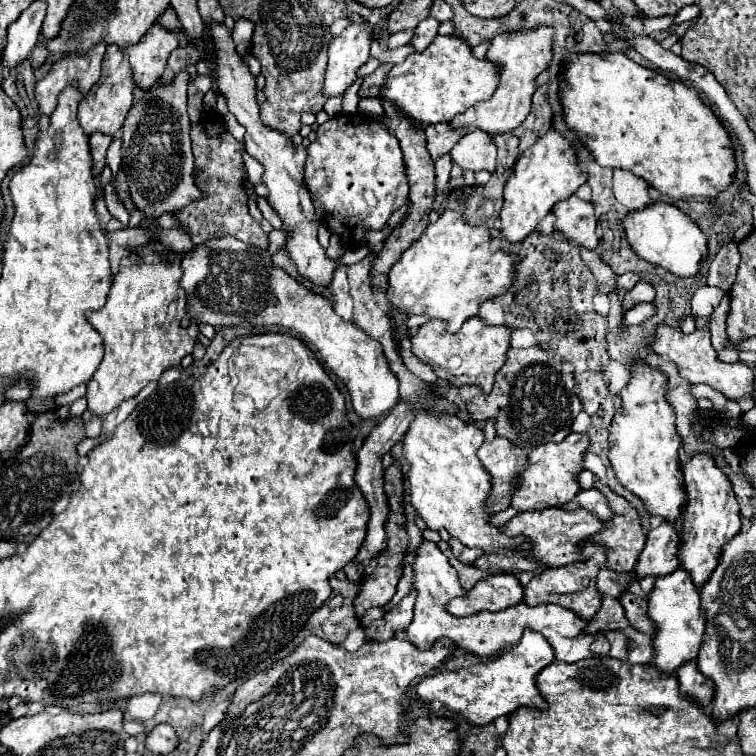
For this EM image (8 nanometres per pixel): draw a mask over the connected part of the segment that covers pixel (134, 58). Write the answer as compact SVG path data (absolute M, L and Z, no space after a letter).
M154 23L152 29L136 45L126 49L138 89L146 91L148 87L160 83L170 51L176 47L178 39L168 29Z

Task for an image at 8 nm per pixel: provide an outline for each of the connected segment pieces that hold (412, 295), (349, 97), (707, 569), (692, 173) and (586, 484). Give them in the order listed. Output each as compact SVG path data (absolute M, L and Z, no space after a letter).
M444 211L390 267L386 297L398 311L442 319L448 323L448 333L456 333L486 299L502 295L510 287L514 263L514 255L490 251L490 233L484 225L472 227L464 223L462 215Z
M357 78L355 82L346 90L343 95L342 113L353 114L357 111L359 102L358 91L361 86L362 79Z
M694 455L688 463L684 463L682 469L688 505L682 515L678 561L680 567L690 573L694 585L702 587L716 569L724 543L740 533L740 509L728 477L714 465L714 459L710 455Z
M624 53L572 55L572 59L564 65L562 85L564 87L560 87L558 97L562 103L564 121L588 147L598 165L632 171L672 201L684 197L716 197L732 183L736 173L732 143L726 129L704 105L694 87L686 87L682 81L668 79L652 69L646 69L630 61Z
M584 469L584 471L580 471L578 483L580 483L582 489L594 489L594 487L598 487L598 477L592 471L586 471Z

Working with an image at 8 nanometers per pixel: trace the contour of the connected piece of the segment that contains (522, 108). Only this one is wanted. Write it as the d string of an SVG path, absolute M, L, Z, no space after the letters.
M536 27L536 29L496 35L490 43L486 59L498 67L498 75L500 75L498 87L488 101L482 101L476 107L470 107L466 113L456 115L450 121L450 127L454 131L482 129L490 135L514 131L530 113L532 93L536 91L536 87L534 87L536 75L542 73L552 59L552 35L554 35L552 27Z

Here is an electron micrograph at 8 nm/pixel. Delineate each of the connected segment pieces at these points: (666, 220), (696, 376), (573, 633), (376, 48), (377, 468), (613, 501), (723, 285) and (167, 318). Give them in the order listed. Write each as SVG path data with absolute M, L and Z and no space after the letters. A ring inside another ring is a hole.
M654 201L652 205L646 205L644 209L630 211L622 219L622 227L630 247L640 259L660 265L678 277L696 275L700 263L706 259L706 235L684 211L680 211L672 203Z
M658 325L652 333L652 351L658 353L664 359L670 359L676 367L680 377L684 377L688 383L706 383L726 395L728 399L740 399L744 395L754 395L754 371L744 365L742 361L736 363L722 363L716 359L716 351L710 345L710 331L694 331L692 335L682 335L680 329Z
M422 541L414 555L414 577L412 587L418 593L416 595L416 607L414 607L414 619L410 627L404 631L406 639L414 643L418 649L430 649L436 639L450 639L456 649L468 651L472 655L492 655L494 651L502 647L512 647L520 641L522 633L526 629L532 629L552 645L556 659L564 663L576 663L590 657L612 657L612 659L624 659L628 655L628 639L620 631L608 631L608 633L582 633L582 629L588 625L588 621L578 619L570 609L564 609L560 605L536 605L530 607L526 603L509 607L499 612L481 611L467 617L454 617L446 611L446 603L454 597L462 597L464 589L458 583L456 569L448 563L446 555L438 549L432 541Z
M366 22L366 27L371 34L370 54L373 57L376 57L380 61L381 64L384 64L384 63L392 63L394 65L400 64L405 60L405 58L411 52L412 53L415 52L414 47L412 47L411 45L404 45L394 50L381 47L378 40L376 40L374 37L373 28L368 22Z
M398 403L374 429L372 433L366 437L362 449L356 453L356 473L354 473L354 481L356 487L362 491L368 507L370 507L370 519L368 519L368 531L364 537L364 543L356 555L358 563L368 563L372 557L376 557L384 547L386 547L386 533L384 533L384 521L388 517L388 499L384 495L384 471L382 471L382 457L392 449L394 443L398 443L402 439L402 435L406 433L410 421L412 421L412 409L430 409L430 405L408 405L408 403Z
M600 481L600 491L612 507L612 519L606 521L604 531L598 531L588 541L606 547L606 567L618 573L630 573L644 547L646 535L642 533L636 509L608 485Z
M730 241L730 243L722 245L722 249L716 253L716 257L710 263L708 285L714 285L714 287L728 291L730 285L734 283L739 264L738 241Z
M150 241L152 245L144 245L138 251L138 255L142 257L142 261L132 263L128 261L128 253L132 249L126 249L126 255L120 263L120 271L114 275L110 293L108 293L108 301L100 311L88 311L86 319L88 323L102 335L104 339L104 359L100 363L100 367L96 369L94 377L88 383L86 389L86 401L88 401L88 411L92 415L98 417L106 417L112 409L116 409L122 401L132 399L140 393L142 387L146 387L152 381L160 381L162 373L170 367L180 365L180 359L184 355L192 353L192 347L196 343L196 331L194 327L190 329L182 329L180 321L186 315L186 293L180 289L178 281L182 277L182 269L180 269L180 259L170 259L170 263L164 263L160 259L160 255L168 255L174 257L174 251L164 249L158 241Z

